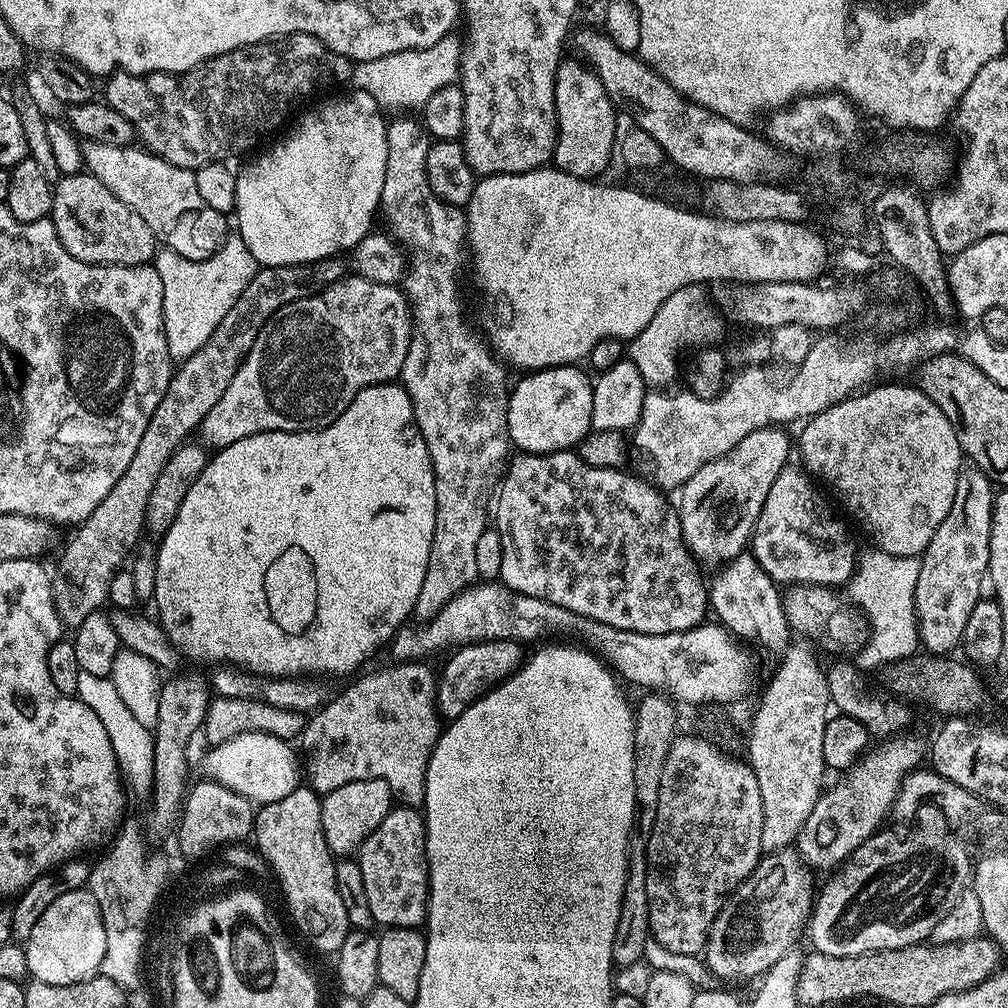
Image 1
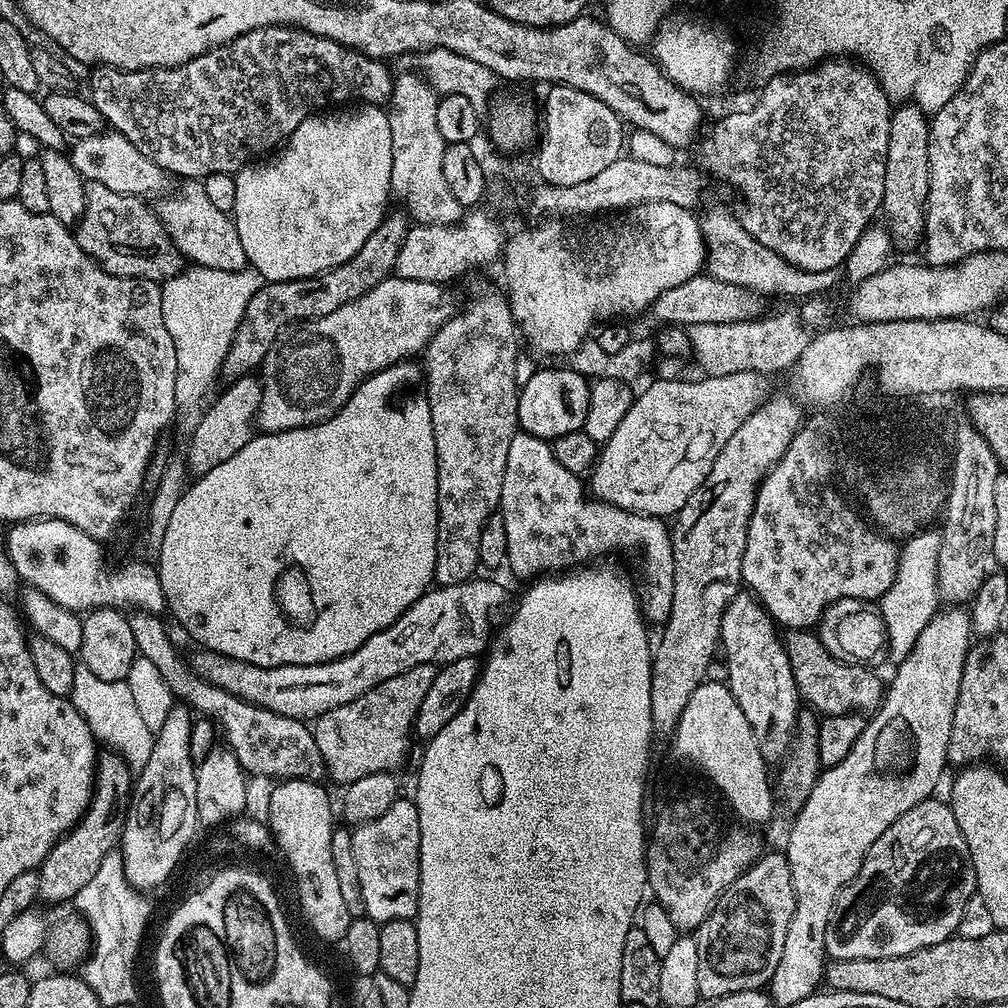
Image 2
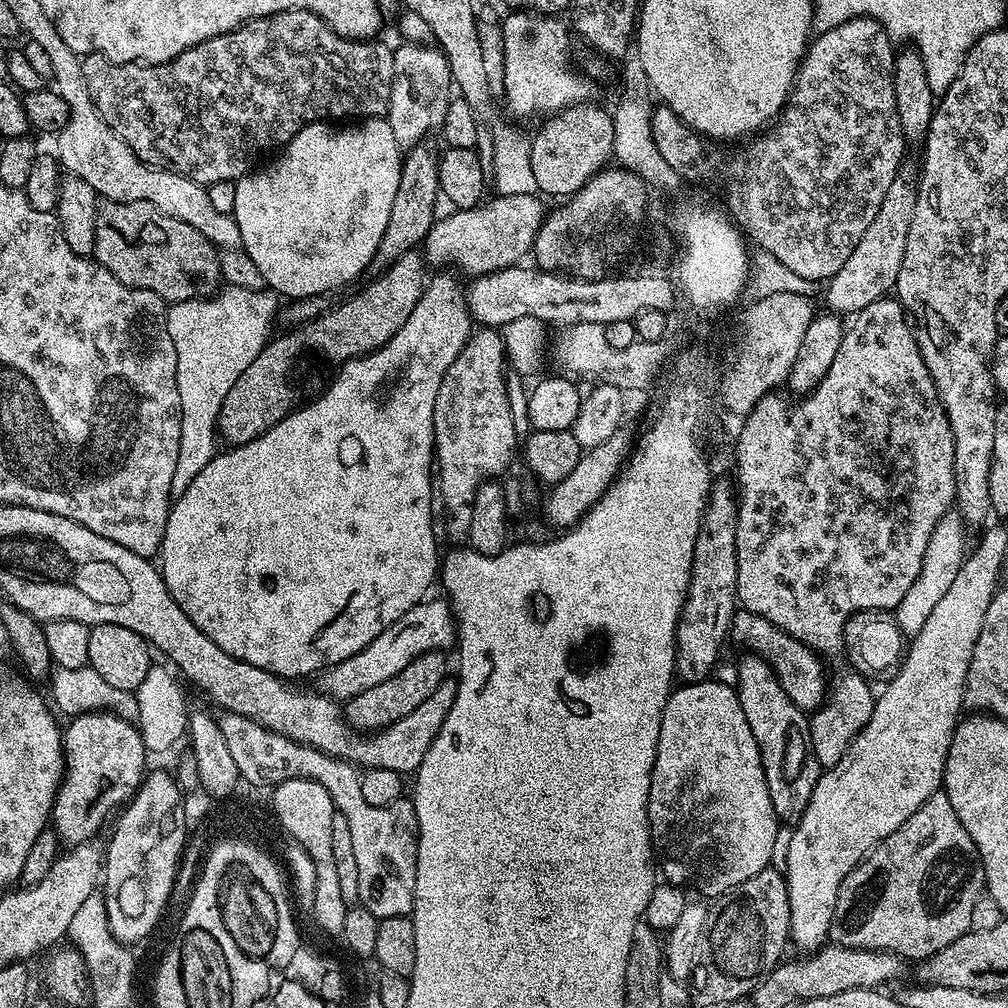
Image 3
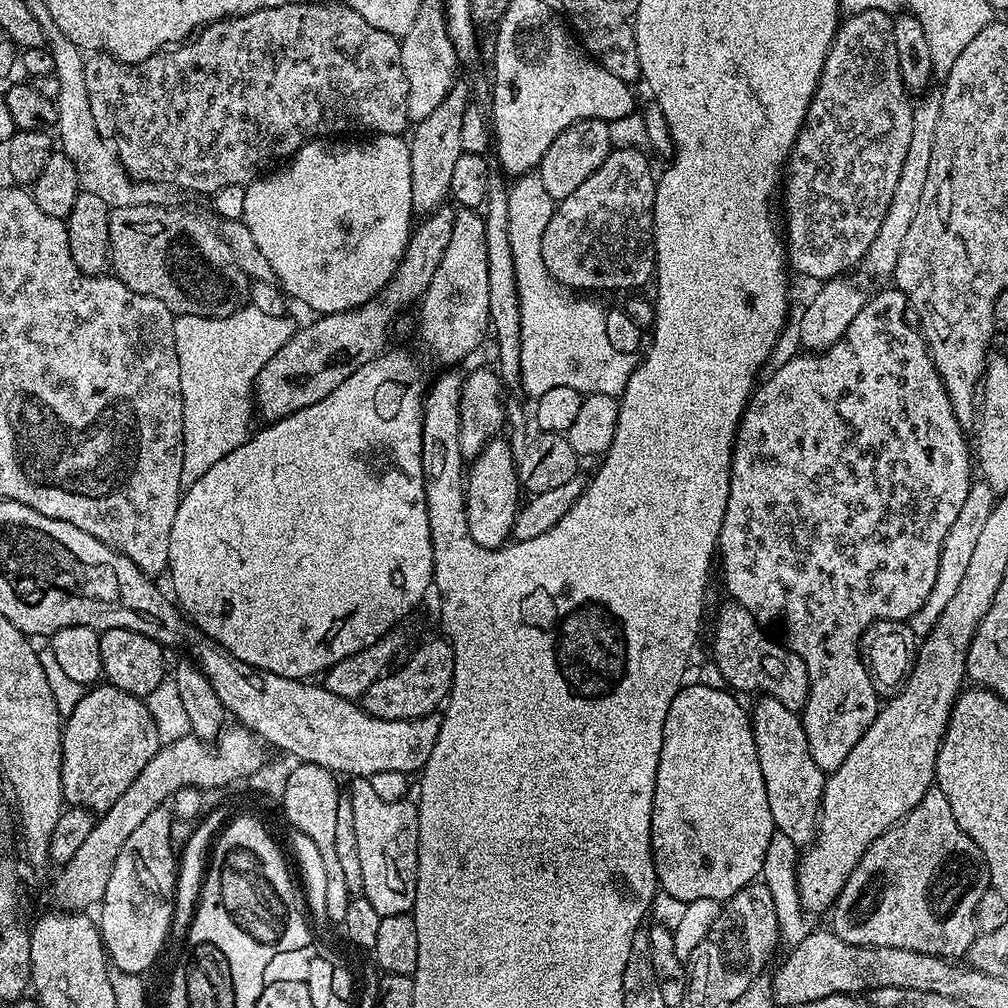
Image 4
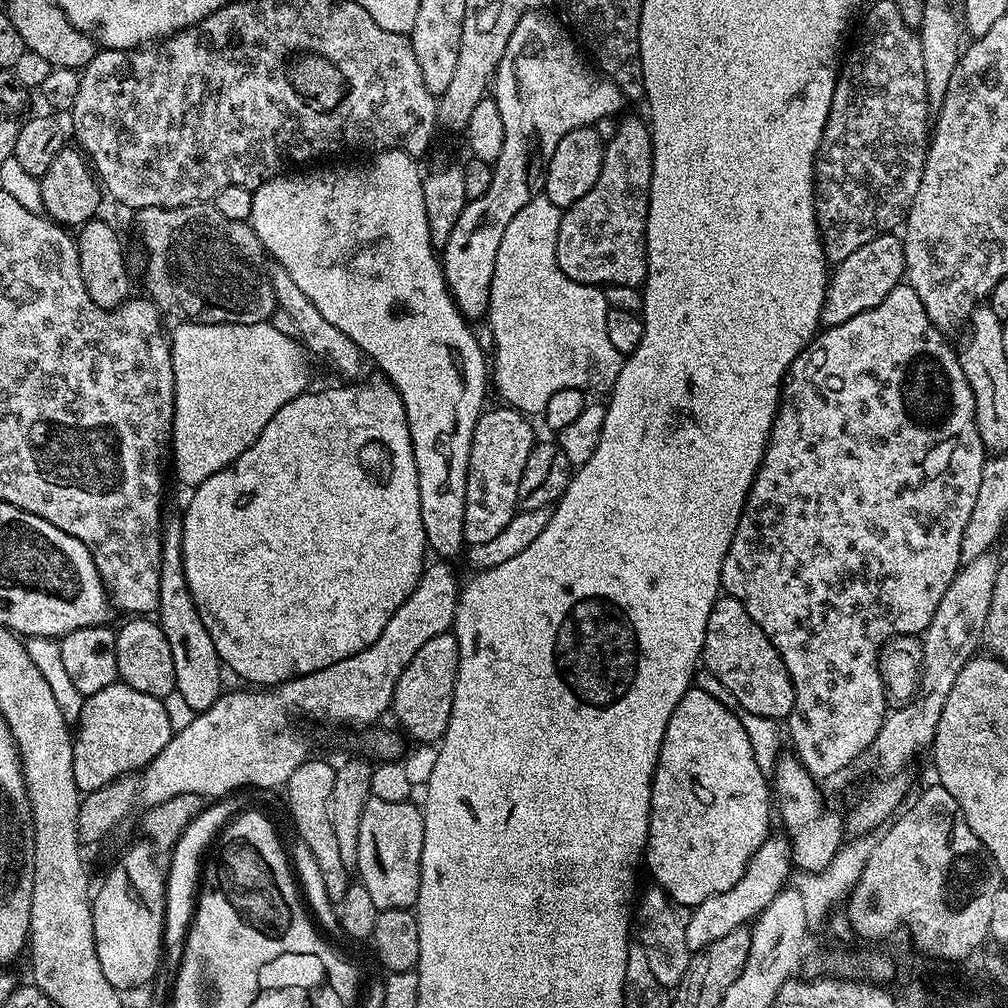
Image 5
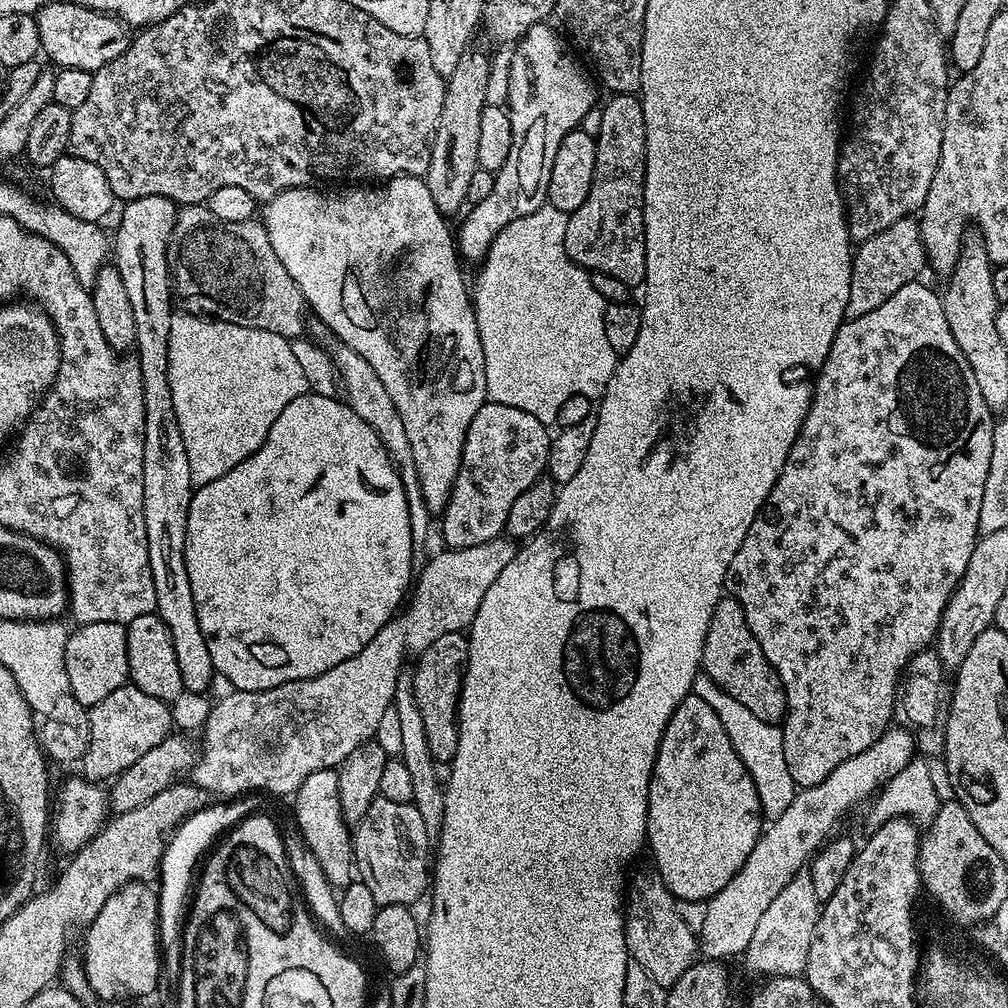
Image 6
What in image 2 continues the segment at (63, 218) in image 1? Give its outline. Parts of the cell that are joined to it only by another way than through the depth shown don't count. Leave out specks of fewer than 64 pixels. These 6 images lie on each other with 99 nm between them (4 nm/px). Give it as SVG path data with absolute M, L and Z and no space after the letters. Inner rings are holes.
M87 181L84 212L75 225L74 235L85 254L110 274L163 282L180 273L182 257L166 234L159 215L144 204L147 203L141 197L118 194L102 186L102 182Z

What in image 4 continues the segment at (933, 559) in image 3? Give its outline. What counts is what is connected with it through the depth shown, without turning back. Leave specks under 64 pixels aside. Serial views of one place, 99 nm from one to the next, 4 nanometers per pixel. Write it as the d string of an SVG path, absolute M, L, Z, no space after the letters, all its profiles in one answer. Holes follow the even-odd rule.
M982 478L973 479L970 490L966 494L966 502L954 518L954 526L950 526L950 534L942 542L942 554L938 558L938 578L934 578L934 590L930 590L928 597L922 602L922 606L911 618L912 633L918 638L927 636L930 629L936 625L938 618L942 616L942 610L946 610L950 598L954 598L962 578L966 576L966 569L970 563L970 557L974 555L974 545L982 531L982 525L986 518L990 518L990 510L996 505L998 493Z

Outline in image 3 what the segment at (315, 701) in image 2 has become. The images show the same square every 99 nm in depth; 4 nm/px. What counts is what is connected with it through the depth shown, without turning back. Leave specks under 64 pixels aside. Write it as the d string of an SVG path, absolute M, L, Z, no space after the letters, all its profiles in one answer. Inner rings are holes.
M425 599L419 604L415 604L398 622L394 622L374 642L370 642L358 654L346 658L346 662L338 662L334 666L324 669L315 677L315 687L323 695L337 702L347 702L358 694L370 690L373 686L378 686L381 682L387 682L389 678L394 678L394 674L399 674L401 670L406 670L414 658L418 658L427 652L438 652L448 650L448 647L457 643L456 622L454 613L447 599L432 600Z

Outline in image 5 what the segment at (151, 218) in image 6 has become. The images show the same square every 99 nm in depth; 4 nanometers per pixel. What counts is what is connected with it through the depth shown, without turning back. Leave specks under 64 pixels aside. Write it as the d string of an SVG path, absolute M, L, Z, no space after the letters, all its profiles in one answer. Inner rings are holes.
M179 515L163 521L162 554L160 555L160 593L158 594L158 623L166 634L166 642L170 642L170 654L174 654L174 678L176 692L189 704L194 714L206 711L222 694L220 688L220 668L222 661L202 618L198 614L198 606L194 606L194 598L190 594L188 579L184 573L184 521Z

